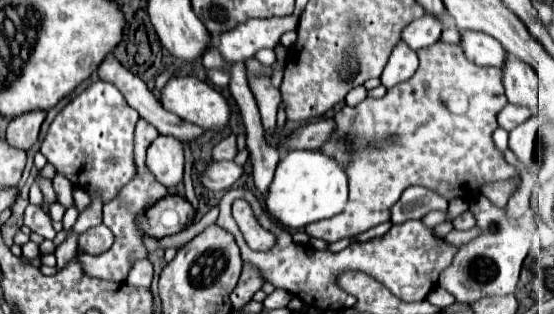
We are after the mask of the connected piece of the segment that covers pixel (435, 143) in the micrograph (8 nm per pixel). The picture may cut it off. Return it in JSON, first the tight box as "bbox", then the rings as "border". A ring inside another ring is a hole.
{"bbox":[306,41,518,243],"border":[[[442,41],[426,49],[418,49],[416,53],[420,59],[420,67],[410,81],[394,85],[394,89],[388,89],[382,99],[366,97],[356,107],[344,105],[332,117],[338,129],[334,129],[334,137],[330,137],[330,141],[326,141],[320,151],[328,157],[334,157],[334,161],[338,161],[342,169],[346,169],[349,197],[346,209],[338,213],[338,217],[330,217],[326,221],[318,221],[306,227],[306,233],[310,237],[334,243],[342,237],[360,235],[370,227],[388,221],[392,205],[410,185],[422,185],[426,189],[432,189],[448,201],[456,197],[470,201],[480,195],[484,185],[518,177],[518,171],[504,161],[502,153],[492,141],[492,133],[498,127],[496,115],[508,103],[500,79],[502,71],[498,67],[474,65],[464,57],[460,45],[448,45]]]}

